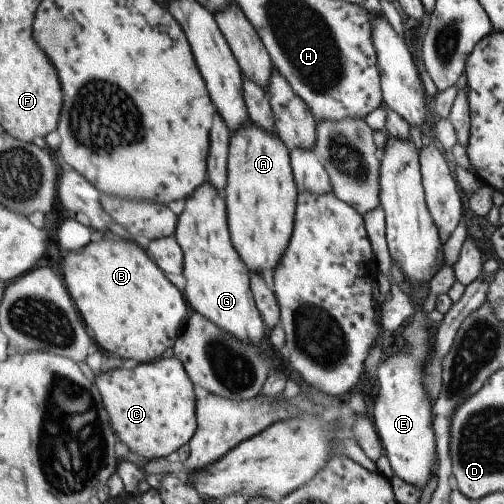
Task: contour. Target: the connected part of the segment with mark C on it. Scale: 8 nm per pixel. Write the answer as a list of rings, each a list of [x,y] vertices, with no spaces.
[[[179,357],[161,358],[142,362],[133,369],[112,369],[106,372],[95,373],[91,371],[95,384],[103,394],[105,404],[110,416],[114,431],[119,431],[120,440],[129,450],[147,461],[155,458],[167,458],[169,454],[177,452],[198,431],[197,402],[201,391],[191,380],[186,366]]]

